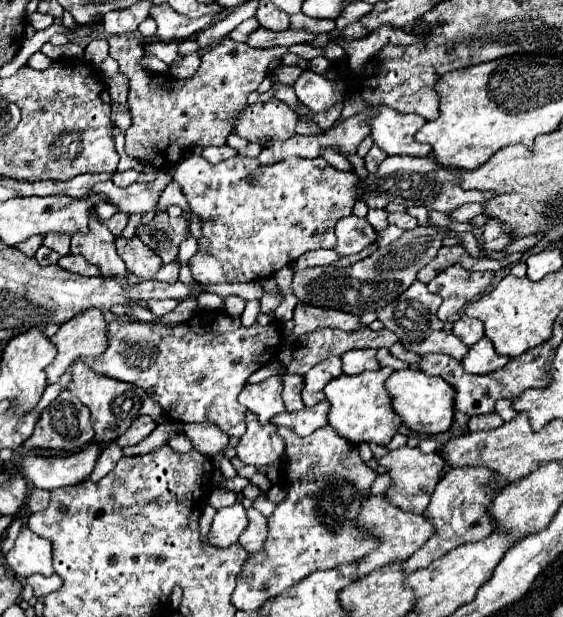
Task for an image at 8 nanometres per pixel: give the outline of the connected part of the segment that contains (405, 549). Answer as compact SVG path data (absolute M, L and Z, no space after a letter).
M371 496L369 500L363 502L363 508L359 512L359 526L365 528L369 534L377 536L381 540L381 546L373 552L369 552L361 562L359 562L359 570L355 574L355 578L367 576L371 570L385 566L387 562L395 562L395 560L407 560L415 550L419 550L435 532L435 528L431 526L431 522L427 522L425 516L421 514L413 514L411 510L403 510L397 508L395 504L391 504L385 496Z

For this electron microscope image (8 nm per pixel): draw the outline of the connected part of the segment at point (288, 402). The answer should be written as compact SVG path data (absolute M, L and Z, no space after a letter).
M285 374L285 376L281 376L281 380L283 380L283 402L285 402L285 408L287 408L289 412L301 410L301 408L303 408L303 402L301 402L303 376Z

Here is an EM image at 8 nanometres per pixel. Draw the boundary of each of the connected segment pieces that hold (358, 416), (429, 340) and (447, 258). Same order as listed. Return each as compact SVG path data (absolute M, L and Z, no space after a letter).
M379 368L375 372L363 372L357 376L345 376L331 380L325 386L325 398L329 400L329 424L347 438L351 444L361 442L375 442L375 444L389 444L395 436L397 428L401 426L399 416L389 406L389 394L385 390L385 380L391 376L393 368Z
M431 332L431 336L427 336L425 340L417 342L417 344L409 344L405 342L403 344L405 350L409 352L415 352L415 354L429 354L429 352L443 352L443 354L449 354L457 360L461 360L465 356L465 352L469 350L455 334L451 332Z
M451 246L451 248L441 248L439 254L417 272L417 280L423 284L429 284L439 272L443 272L445 268L453 266L453 264L461 264L465 270L501 270L507 264L515 264L521 260L523 254L509 254L503 260L491 260L491 258L473 258L467 254L467 250L463 246Z

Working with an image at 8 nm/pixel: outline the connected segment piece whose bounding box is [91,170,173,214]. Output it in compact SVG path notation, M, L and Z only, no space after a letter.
M159 170L157 178L153 182L135 182L127 188L119 188L113 182L99 182L93 186L91 194L105 194L107 200L115 206L119 206L119 212L125 214L137 214L137 212L149 212L159 202L159 196L167 188L167 184L173 182L173 174L169 170Z

